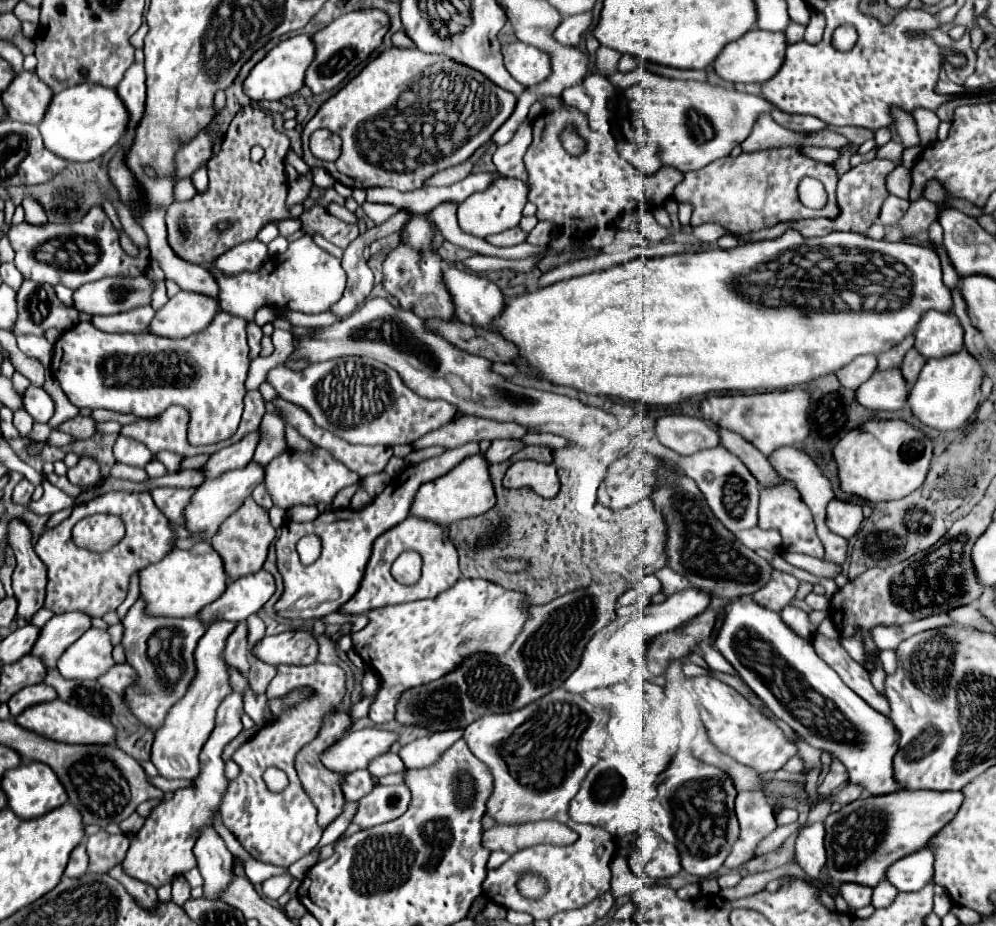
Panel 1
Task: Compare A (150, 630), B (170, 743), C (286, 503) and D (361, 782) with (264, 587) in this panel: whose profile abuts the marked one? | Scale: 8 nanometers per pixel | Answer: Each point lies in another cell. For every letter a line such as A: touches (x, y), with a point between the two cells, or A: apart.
A: touches (199, 619)
B: touches (224, 619)
C: apart
D: apart

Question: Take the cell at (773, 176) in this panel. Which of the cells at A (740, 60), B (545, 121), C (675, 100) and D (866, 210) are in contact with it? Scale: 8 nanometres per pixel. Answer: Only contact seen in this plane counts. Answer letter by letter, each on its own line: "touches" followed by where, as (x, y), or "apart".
A: apart
B: touches (677, 184)
C: touches (707, 164)
D: touches (802, 219)

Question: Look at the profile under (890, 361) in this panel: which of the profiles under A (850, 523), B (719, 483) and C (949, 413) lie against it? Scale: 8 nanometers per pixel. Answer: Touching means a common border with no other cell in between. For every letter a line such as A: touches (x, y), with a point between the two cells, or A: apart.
A: apart
B: apart
C: apart

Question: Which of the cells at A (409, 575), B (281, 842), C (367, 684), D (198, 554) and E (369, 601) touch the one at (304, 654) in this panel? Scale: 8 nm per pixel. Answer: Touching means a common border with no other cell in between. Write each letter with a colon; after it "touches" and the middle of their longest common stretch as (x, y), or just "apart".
A: apart
B: touches (295, 664)
C: apart
D: apart
E: apart

